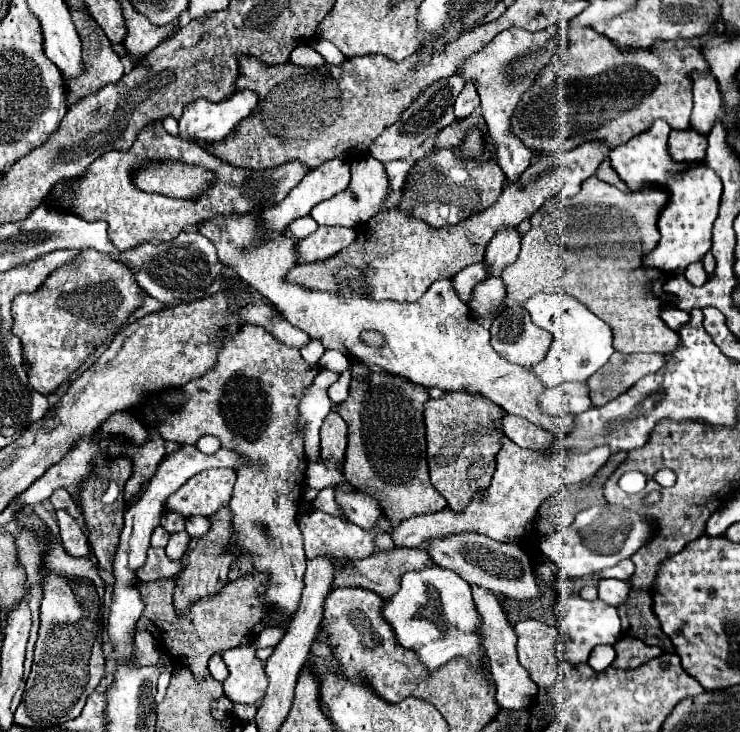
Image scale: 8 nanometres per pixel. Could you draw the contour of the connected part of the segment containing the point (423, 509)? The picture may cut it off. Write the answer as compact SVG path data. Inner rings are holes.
M372 374L370 378L366 380L356 380L352 378L352 384L350 384L350 396L348 400L344 400L340 404L340 416L346 420L348 424L348 448L346 448L346 456L344 456L344 474L346 474L346 480L358 490L358 492L366 492L368 496L374 496L384 512L384 516L388 520L392 520L392 528L398 528L398 524L402 520L408 520L412 516L420 516L420 514L432 514L432 512L438 512L438 510L444 510L446 508L446 498L442 494L436 492L436 488L432 486L430 482L430 476L428 476L428 466L426 466L426 440L424 440L424 416L422 416L422 404L428 400L428 390L422 388L422 386L416 386L412 382L408 382L406 378L402 376L394 376L394 374Z

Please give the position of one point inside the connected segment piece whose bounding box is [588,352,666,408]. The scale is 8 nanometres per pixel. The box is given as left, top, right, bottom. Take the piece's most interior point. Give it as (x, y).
(623, 371)

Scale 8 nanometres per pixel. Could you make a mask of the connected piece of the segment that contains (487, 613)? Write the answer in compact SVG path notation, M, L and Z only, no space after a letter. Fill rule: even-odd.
M472 586L472 596L474 596L478 612L482 614L480 632L482 632L482 644L490 658L490 672L492 672L492 678L494 678L496 690L498 690L496 702L500 704L500 708L506 708L506 710L520 710L520 708L532 706L538 696L538 686L534 684L534 680L530 680L530 676L522 668L522 664L518 664L518 658L516 658L518 636L514 632L514 626L508 620L508 614L502 608L502 602L492 592L488 592L486 588L480 588L480 586Z

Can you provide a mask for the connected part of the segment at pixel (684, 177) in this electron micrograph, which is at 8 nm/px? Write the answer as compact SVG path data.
M656 120L646 132L634 136L622 146L616 146L610 152L610 162L630 190L638 190L642 184L652 184L670 192L670 202L658 218L658 230L662 238L658 242L658 248L644 258L644 264L650 268L662 268L664 272L672 270L680 274L688 264L702 260L702 256L712 246L712 226L718 218L723 184L718 174L704 162L670 160L666 146L668 134L668 122Z

